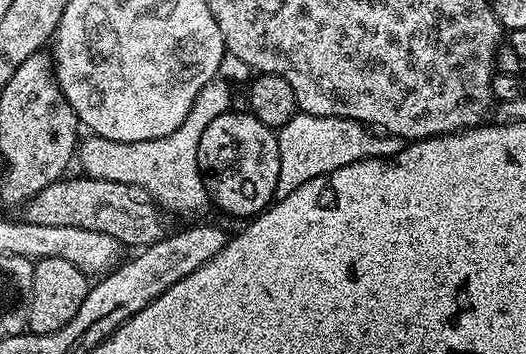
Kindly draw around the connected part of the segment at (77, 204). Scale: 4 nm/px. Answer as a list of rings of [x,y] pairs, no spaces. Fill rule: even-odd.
[[[78,177],[57,179],[41,193],[27,200],[22,208],[22,218],[33,225],[67,225],[73,229],[89,229],[113,237],[124,248],[142,249],[152,247],[165,234],[164,212],[140,187],[129,187],[124,183]]]

